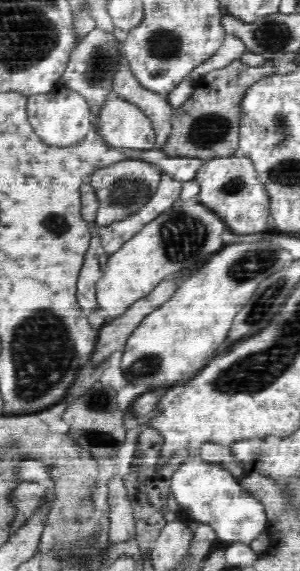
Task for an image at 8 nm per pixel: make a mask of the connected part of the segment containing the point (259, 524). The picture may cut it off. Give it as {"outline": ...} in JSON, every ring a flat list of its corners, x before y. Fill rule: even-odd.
{"outline":[[188,458,173,473,171,489,180,508,188,510,194,521,211,525,221,542,233,544,240,542,250,545,262,533,267,531,267,516,264,506,248,492,245,492,239,480,223,470,219,464,211,464,204,459]]}

